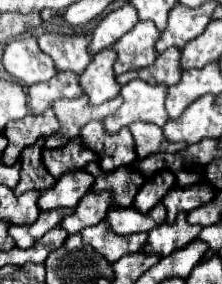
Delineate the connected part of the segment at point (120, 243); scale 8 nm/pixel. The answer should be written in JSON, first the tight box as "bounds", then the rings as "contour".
{"bounds":[80,224,146,264],"contour":[[[96,224],[90,228],[84,228],[80,232],[82,242],[92,246],[94,252],[102,254],[110,264],[126,254],[134,254],[142,248],[146,242],[146,234],[130,234],[130,236],[114,236],[106,224]]]}

